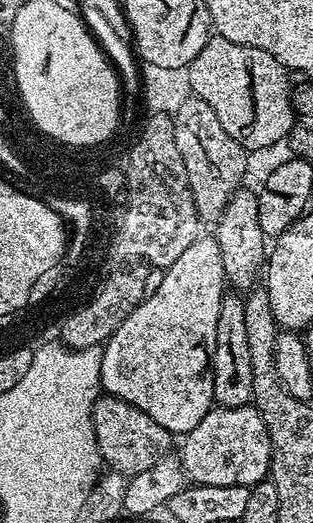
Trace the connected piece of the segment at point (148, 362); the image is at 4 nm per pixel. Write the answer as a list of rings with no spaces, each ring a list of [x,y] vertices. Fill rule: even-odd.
[[[200,235],[192,247],[176,259],[176,263],[164,270],[161,277],[162,282],[147,292],[128,319],[124,319],[124,323],[120,323],[120,327],[116,327],[114,334],[101,346],[102,389],[109,396],[132,403],[132,407],[144,411],[144,415],[152,415],[152,419],[156,419],[156,423],[170,434],[185,435],[200,423],[204,415],[208,415],[214,405],[210,353],[216,347],[216,318],[220,315],[222,294],[228,289],[224,259],[220,259],[217,239],[212,235]]]

